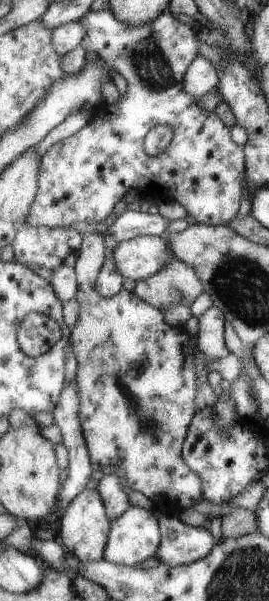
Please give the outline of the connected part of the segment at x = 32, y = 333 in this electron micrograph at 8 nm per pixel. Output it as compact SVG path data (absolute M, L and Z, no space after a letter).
M30 312L18 328L18 343L29 356L50 351L62 337L62 326L50 316Z

